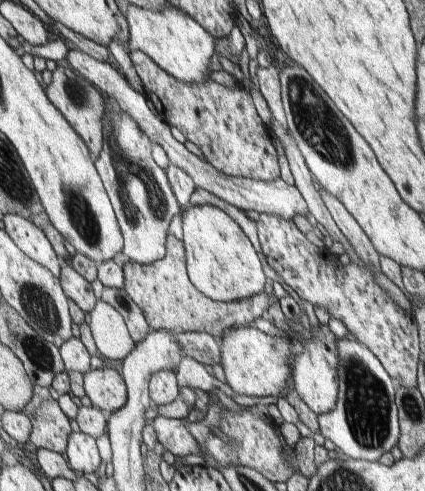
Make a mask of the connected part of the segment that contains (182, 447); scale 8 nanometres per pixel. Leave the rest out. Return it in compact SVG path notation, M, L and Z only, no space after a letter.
M157 416L152 426L155 429L158 443L162 444L175 457L190 455L190 453L204 456L200 443L186 428L185 420Z

